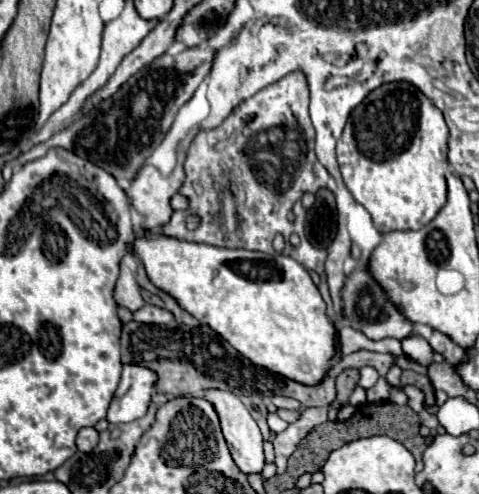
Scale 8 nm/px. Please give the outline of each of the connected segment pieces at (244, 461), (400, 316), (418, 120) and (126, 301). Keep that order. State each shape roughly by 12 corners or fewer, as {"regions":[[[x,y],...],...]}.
{"regions":[[[208,389],[234,463],[242,473],[264,467],[262,435],[232,393]],[[368,263],[342,287],[350,327],[372,341],[412,335]],[[408,83],[348,117],[338,165],[380,233],[446,203],[448,127]],[[127,254],[120,263],[114,299],[136,311],[144,305],[136,273],[138,260]]]}

